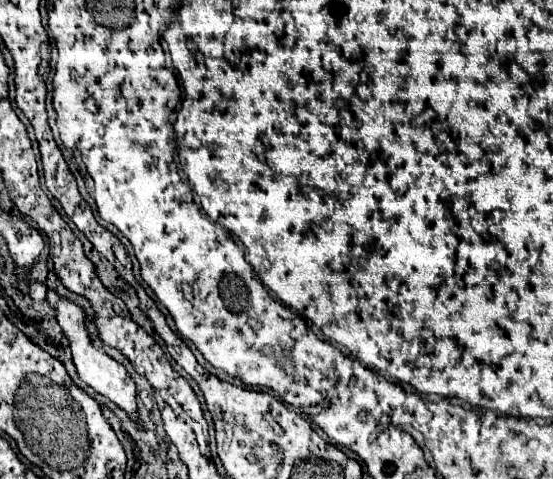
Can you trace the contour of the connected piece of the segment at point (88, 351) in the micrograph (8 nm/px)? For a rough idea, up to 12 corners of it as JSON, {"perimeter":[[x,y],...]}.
{"perimeter":[[55,290],[47,302],[79,378],[135,418],[125,366],[93,348],[85,310]]}

